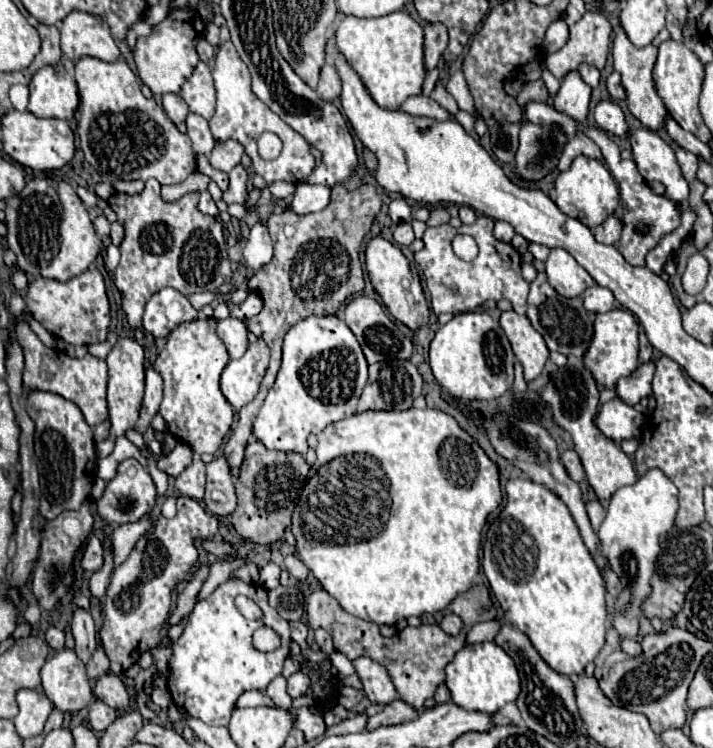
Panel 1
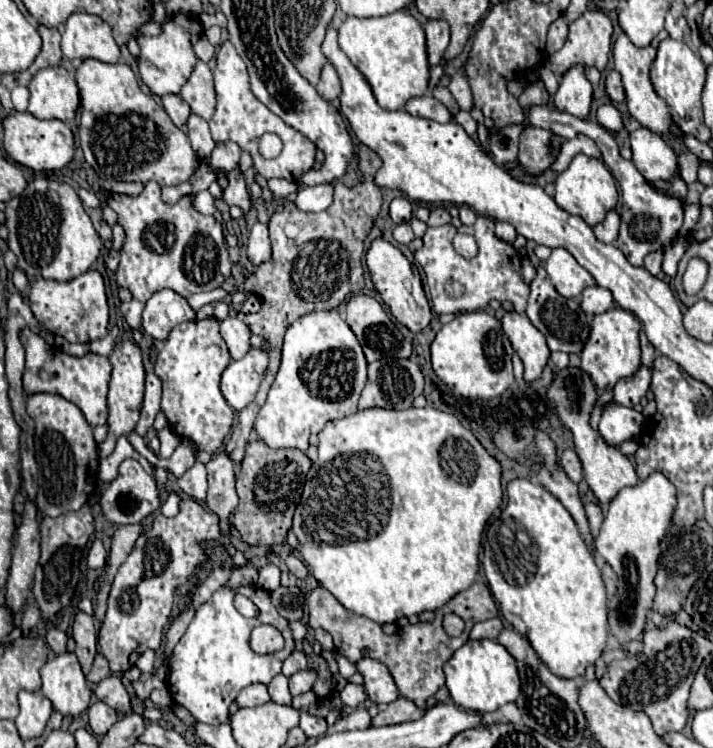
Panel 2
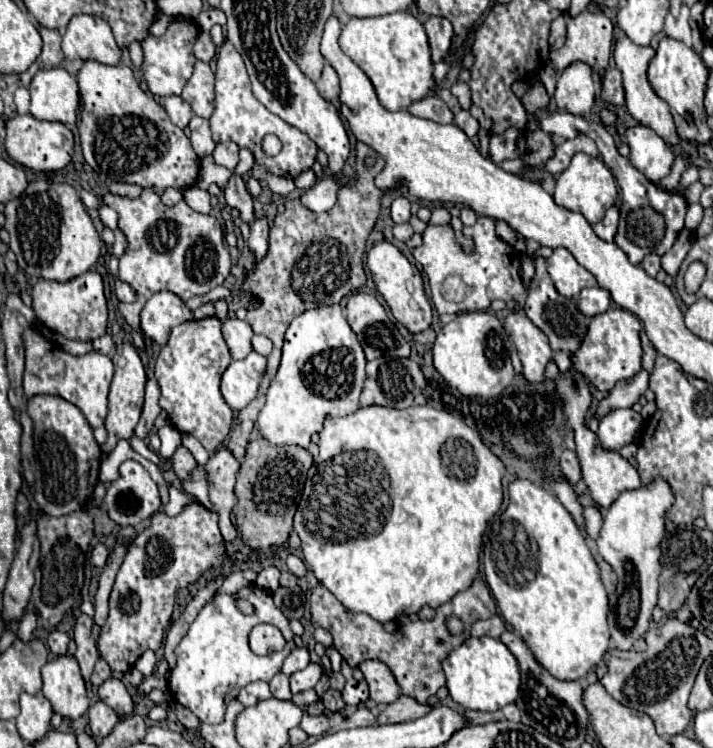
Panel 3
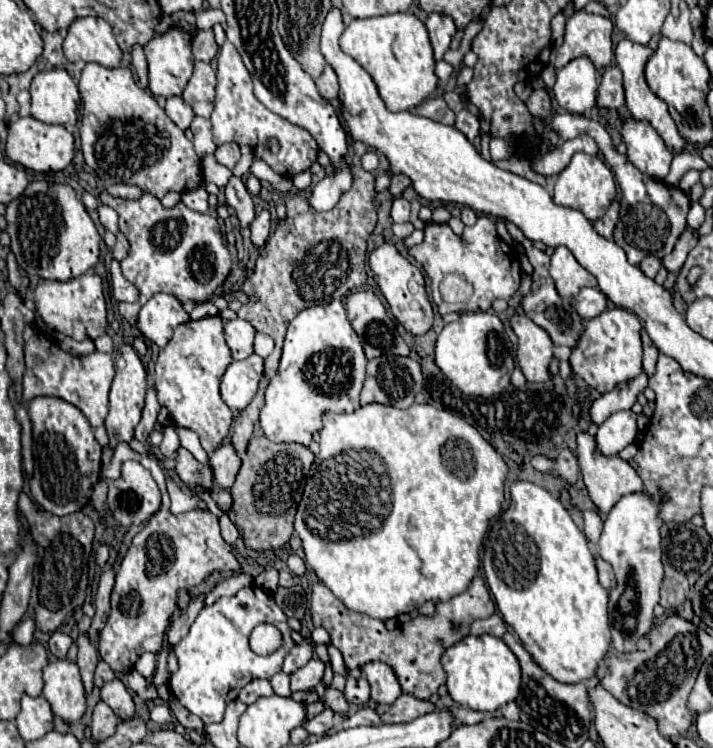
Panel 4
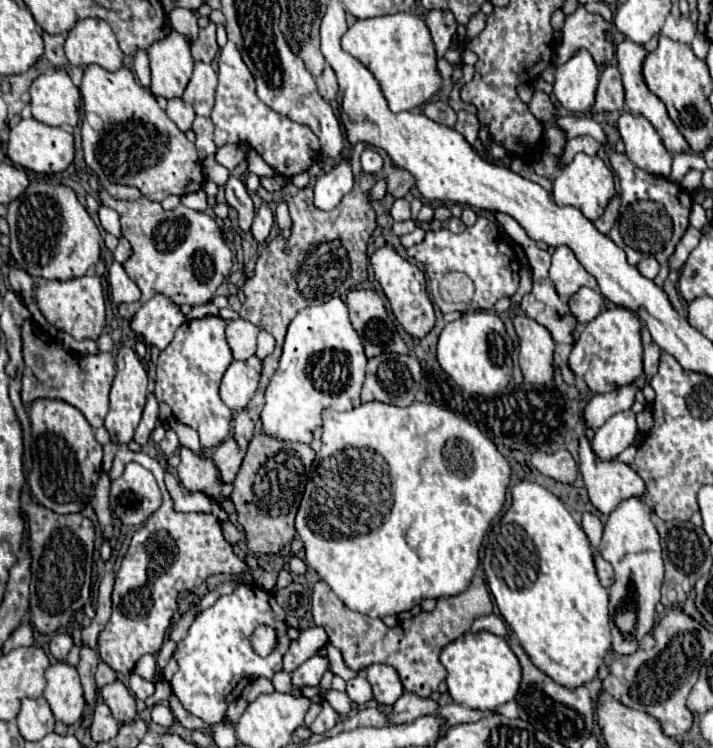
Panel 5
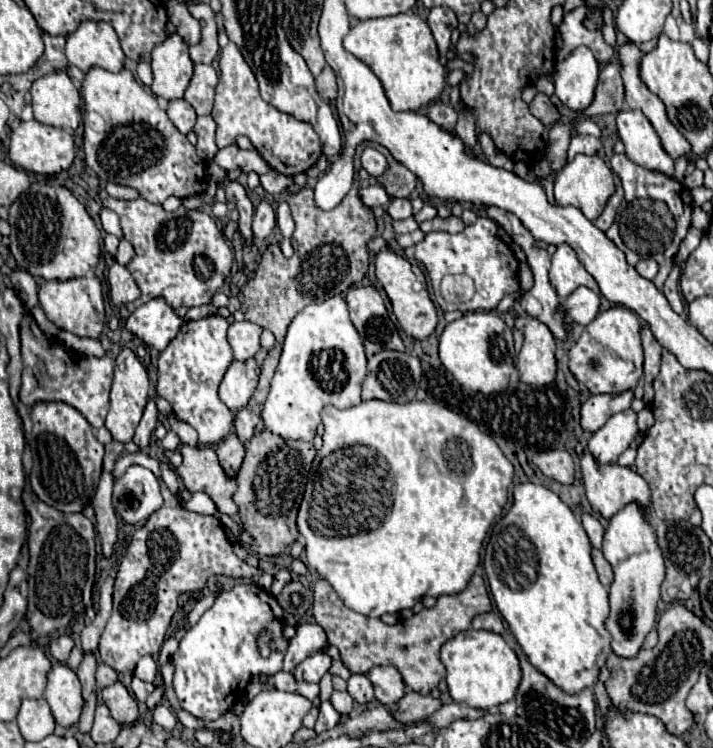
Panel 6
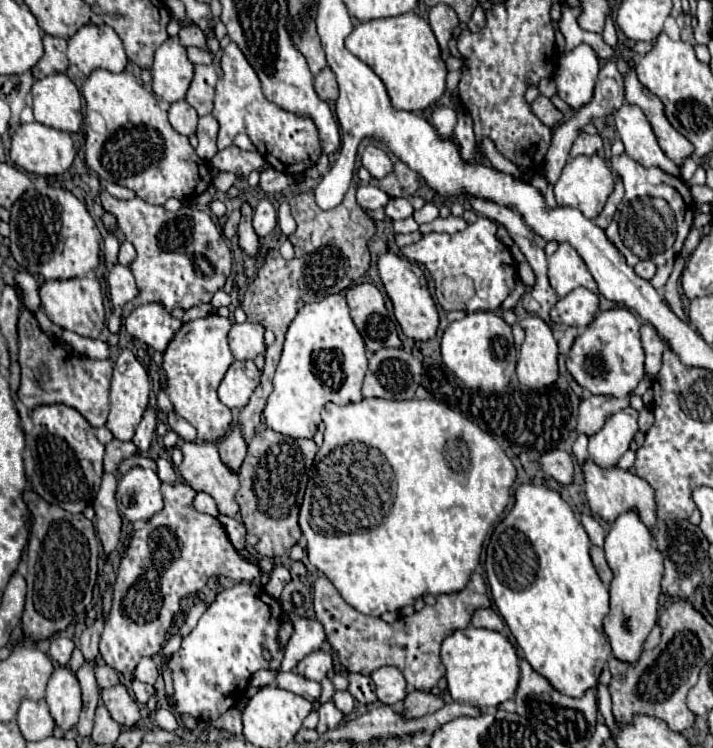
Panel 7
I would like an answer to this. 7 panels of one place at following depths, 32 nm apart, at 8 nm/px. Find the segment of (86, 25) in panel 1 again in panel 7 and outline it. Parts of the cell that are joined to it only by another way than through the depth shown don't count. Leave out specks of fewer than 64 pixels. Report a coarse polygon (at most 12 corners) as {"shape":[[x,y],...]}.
{"shape":[[82,26],[68,60],[84,76],[124,72],[124,44],[110,26]]}

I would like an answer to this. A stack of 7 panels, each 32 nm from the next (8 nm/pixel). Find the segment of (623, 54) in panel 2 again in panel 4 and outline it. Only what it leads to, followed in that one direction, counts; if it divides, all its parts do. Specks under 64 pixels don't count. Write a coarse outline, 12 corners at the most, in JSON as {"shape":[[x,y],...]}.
{"shape":[[618,42],[626,106],[644,118],[670,150],[684,150],[666,102],[648,88],[648,46]]}

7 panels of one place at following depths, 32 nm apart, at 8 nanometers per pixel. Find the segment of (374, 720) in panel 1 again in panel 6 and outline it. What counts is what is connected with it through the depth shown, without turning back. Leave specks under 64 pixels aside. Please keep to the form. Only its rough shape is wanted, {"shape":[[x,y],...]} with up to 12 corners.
{"shape":[[414,690],[398,702],[394,716],[416,722],[434,714],[442,702]]}

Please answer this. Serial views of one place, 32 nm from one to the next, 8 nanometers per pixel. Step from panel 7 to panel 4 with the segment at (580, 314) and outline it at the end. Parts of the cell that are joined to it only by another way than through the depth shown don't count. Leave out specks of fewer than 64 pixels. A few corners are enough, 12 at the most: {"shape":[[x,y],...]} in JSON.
{"shape":[[596,288],[572,298],[574,312],[592,320],[606,310],[608,298]]}

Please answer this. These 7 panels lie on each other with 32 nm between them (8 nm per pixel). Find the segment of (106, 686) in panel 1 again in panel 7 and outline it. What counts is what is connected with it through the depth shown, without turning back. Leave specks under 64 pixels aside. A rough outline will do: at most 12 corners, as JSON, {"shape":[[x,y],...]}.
{"shape":[[122,684],[102,690],[102,702],[122,728],[140,720],[138,704]]}

